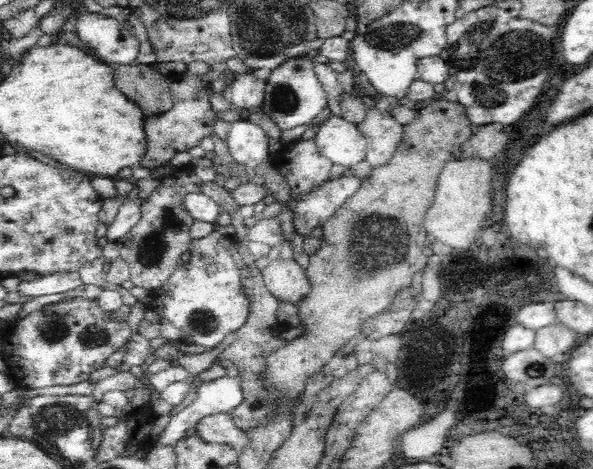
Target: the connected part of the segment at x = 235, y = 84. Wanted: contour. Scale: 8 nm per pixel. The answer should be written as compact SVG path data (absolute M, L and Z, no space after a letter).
M235 73L229 76L229 80L227 97L232 108L242 113L252 108L261 109L266 94L266 82L257 79L253 73Z

